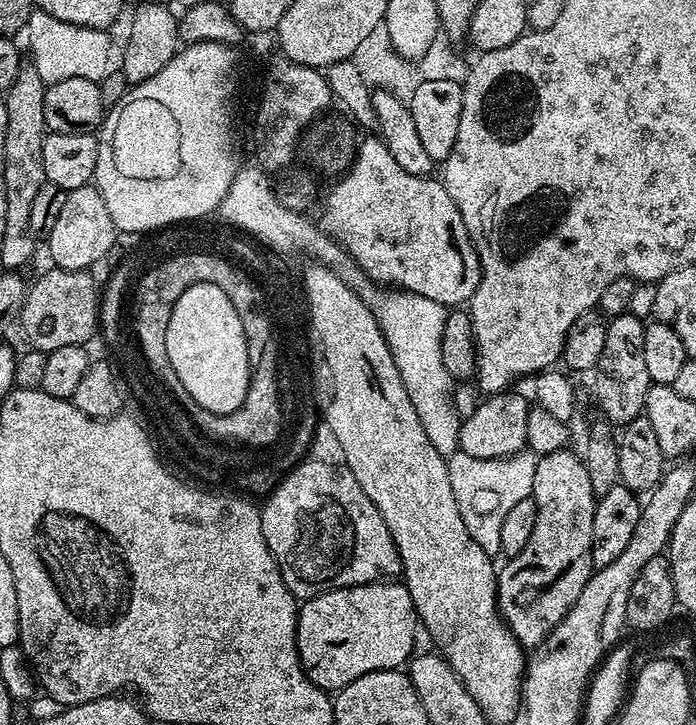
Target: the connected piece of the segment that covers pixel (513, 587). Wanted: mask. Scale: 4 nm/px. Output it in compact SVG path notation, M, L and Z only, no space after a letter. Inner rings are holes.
M572 450L555 452L554 454L546 454L539 457L534 470L534 486L532 487L532 500L538 506L538 519L534 522L534 534L530 534L530 542L526 542L526 547L522 549L522 554L511 557L507 561L508 565L503 569L499 569L496 578L496 605L500 607L500 618L508 625L509 630L514 634L514 638L525 650L536 650L543 645L548 639L549 634L557 628L566 618L566 614L574 606L574 602L578 602L578 594L582 594L582 589L586 587L586 582L590 582L594 571L592 566L592 535L594 534L594 510L598 497L590 486L590 477L586 472L586 466L583 459L579 455L576 456Z

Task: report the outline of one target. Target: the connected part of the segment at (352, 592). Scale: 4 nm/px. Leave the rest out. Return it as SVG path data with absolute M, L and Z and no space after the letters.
M403 582L359 584L353 588L335 588L317 596L307 597L296 613L296 641L302 670L319 688L339 690L362 674L400 670L407 665L416 644L418 617L416 607Z

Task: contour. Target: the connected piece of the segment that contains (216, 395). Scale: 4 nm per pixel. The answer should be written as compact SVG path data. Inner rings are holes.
M196 283L180 295L178 302L174 302L174 314L170 314L170 322L166 326L166 358L170 358L170 366L178 382L186 386L188 395L196 396L201 404L207 404L208 408L216 411L236 407L244 396L244 387L250 373L244 323L245 317L238 314L234 302L226 298L222 289L213 284Z

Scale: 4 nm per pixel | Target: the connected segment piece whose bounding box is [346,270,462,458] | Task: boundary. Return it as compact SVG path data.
M356 270L347 273L346 279L376 316L406 386L406 394L410 394L410 402L414 402L414 410L418 410L418 418L422 418L422 430L426 430L430 446L445 458L452 456L460 447L462 416L452 405L454 381L446 374L446 366L442 366L442 326L446 326L449 309L430 298L403 290L380 290L384 292L376 296L377 285Z

